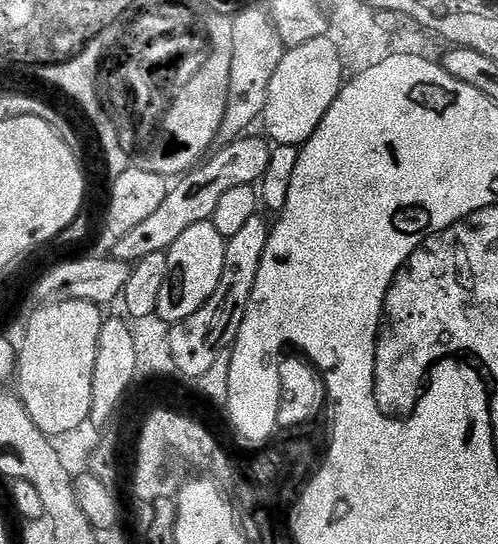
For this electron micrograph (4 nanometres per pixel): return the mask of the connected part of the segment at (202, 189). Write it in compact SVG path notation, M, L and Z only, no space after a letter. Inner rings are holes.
M245 134L238 140L227 141L224 148L217 147L203 162L195 168L184 173L169 187L166 198L146 222L138 222L134 230L130 230L125 236L115 237L110 256L116 260L135 262L146 258L146 254L158 254L167 252L190 226L198 226L198 222L211 220L214 214L214 206L218 206L218 198L226 194L234 186L255 185L266 174L266 168L270 164L272 148L267 139Z

